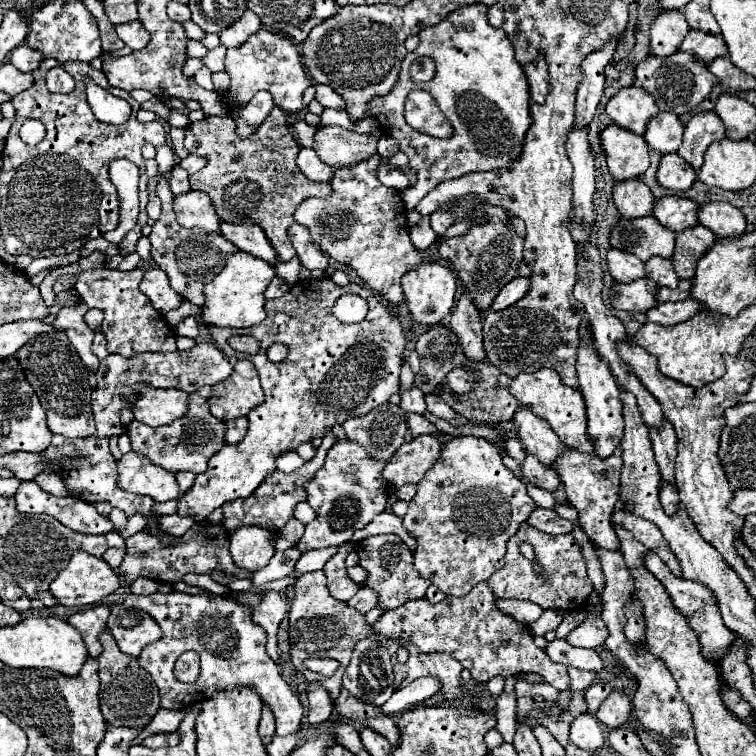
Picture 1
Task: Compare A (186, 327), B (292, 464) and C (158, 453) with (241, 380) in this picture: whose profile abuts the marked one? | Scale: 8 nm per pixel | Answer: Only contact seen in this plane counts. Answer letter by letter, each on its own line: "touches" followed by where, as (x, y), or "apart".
A: apart
B: apart
C: touches (212, 414)

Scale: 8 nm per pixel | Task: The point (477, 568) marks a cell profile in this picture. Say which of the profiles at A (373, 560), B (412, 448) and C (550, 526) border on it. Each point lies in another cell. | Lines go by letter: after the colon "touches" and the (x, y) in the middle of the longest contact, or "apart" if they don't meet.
A: touches (417, 571)
B: touches (432, 464)
C: touches (529, 513)

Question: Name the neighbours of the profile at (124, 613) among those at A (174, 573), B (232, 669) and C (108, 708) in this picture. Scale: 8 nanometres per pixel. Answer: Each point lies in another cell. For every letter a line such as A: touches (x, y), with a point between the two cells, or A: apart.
A: apart
B: touches (153, 620)
C: touches (117, 644)

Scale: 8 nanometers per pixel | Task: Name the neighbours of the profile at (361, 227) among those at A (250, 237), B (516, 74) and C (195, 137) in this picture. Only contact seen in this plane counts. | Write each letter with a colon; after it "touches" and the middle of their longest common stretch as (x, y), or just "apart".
A: apart
B: touches (403, 201)
C: touches (311, 197)

